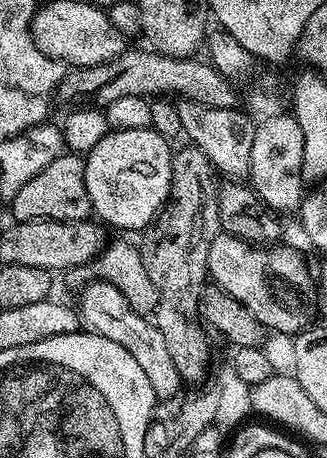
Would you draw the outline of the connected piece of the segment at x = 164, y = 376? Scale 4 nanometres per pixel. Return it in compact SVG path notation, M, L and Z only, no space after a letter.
M94 280L86 283L84 288L81 304L77 306L80 321L99 336L108 338L127 350L136 359L137 366L141 367L149 379L158 401L173 399L183 386L183 381L177 373L173 358L170 357L165 338L162 337L161 330L157 328L155 322L150 317L134 312L125 296L112 283Z

